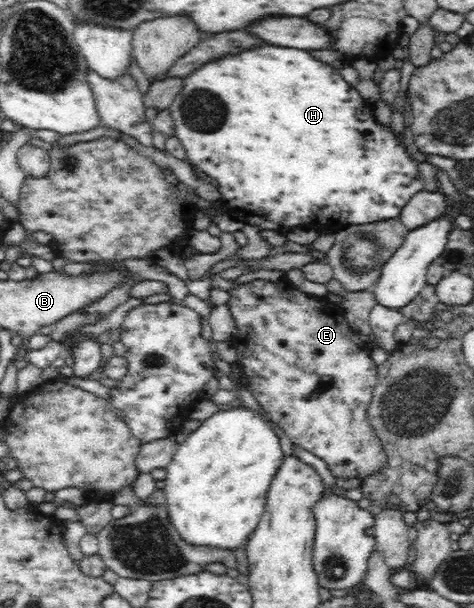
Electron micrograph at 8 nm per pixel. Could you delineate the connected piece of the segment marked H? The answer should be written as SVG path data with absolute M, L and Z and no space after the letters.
M260 46L254 50L244 50L240 54L224 56L220 60L206 61L182 79L182 89L174 97L168 108L174 123L176 138L184 147L185 159L196 166L200 172L216 181L223 195L220 204L223 212L238 218L256 228L268 229L268 232L285 234L296 226L309 227L318 231L336 229L344 225L372 224L381 220L398 219L403 206L416 194L424 191L422 181L418 179L418 164L407 151L402 135L396 135L392 129L378 125L374 119L372 104L366 102L336 68L314 60L308 52L298 48L280 48L280 46Z

